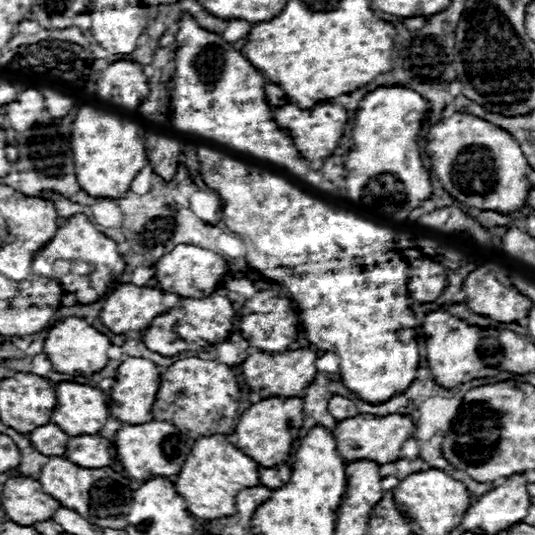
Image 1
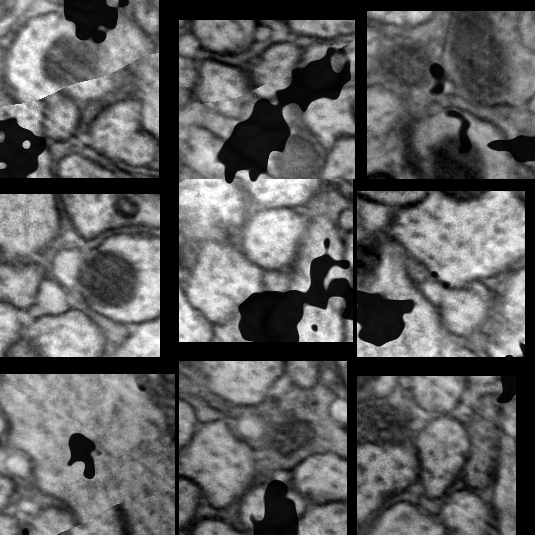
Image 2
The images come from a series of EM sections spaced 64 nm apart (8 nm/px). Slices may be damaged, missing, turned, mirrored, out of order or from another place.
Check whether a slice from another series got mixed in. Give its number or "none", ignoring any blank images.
none

